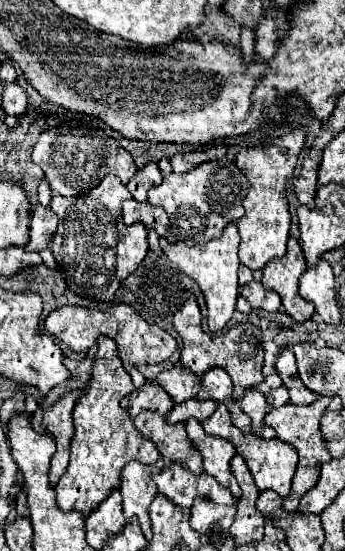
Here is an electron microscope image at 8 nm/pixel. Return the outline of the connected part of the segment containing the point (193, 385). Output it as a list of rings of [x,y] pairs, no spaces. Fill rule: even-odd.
[[[174,366],[172,370],[160,372],[154,382],[168,392],[174,404],[182,404],[186,400],[196,398],[200,390],[200,376],[188,374],[188,370],[182,370],[182,366]]]

